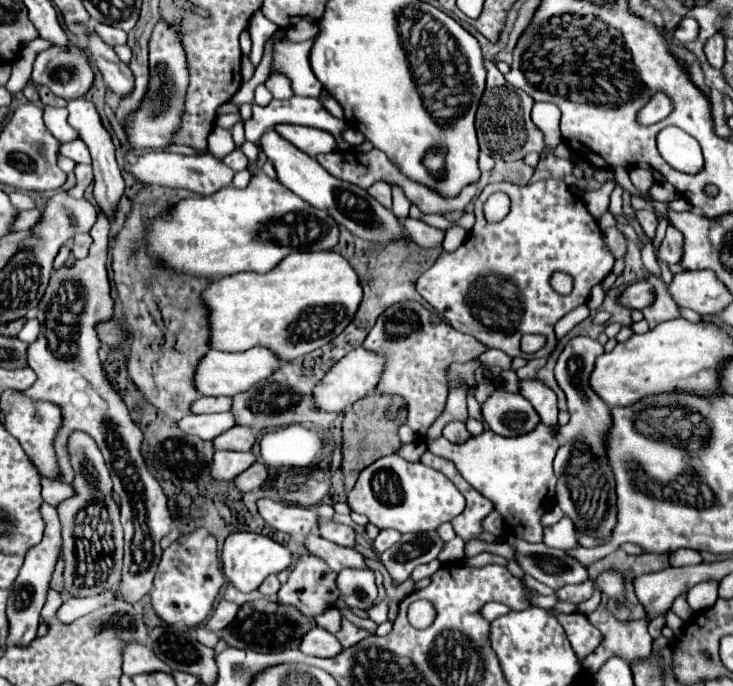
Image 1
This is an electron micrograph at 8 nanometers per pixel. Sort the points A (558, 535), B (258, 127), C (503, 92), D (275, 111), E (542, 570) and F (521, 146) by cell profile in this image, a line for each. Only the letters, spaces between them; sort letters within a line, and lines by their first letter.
A
B D
C F
E

